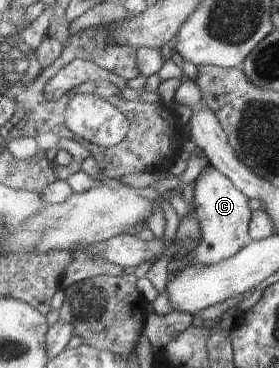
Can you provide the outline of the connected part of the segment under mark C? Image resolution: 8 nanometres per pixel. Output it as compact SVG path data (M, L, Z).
M207 164L193 183L193 205L199 220L201 242L182 256L179 260L171 260L168 272L184 269L185 266L215 264L236 255L244 246L250 244L249 225L253 214L250 209L250 198L234 185L234 182L214 166Z

